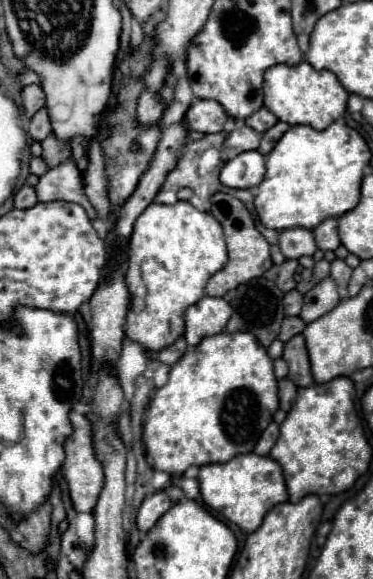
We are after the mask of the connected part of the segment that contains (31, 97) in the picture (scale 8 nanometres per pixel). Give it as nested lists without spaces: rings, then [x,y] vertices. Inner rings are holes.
[[[28,85],[22,89],[22,107],[24,107],[24,115],[30,119],[36,111],[40,111],[44,107],[44,93],[40,89],[40,85]]]

